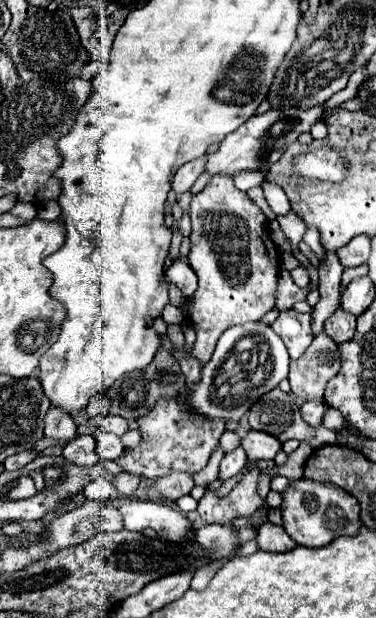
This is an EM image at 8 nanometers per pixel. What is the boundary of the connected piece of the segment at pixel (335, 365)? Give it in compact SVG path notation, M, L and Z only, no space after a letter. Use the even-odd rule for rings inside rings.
M323 332L299 360L291 360L291 392L303 400L323 398L325 384L339 372L339 368L341 360L337 344Z

